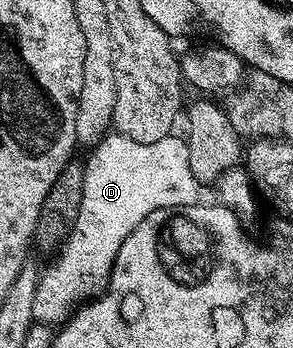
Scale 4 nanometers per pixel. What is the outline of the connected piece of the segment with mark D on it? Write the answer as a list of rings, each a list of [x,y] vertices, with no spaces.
[[[110,132],[98,141],[89,154],[90,159],[85,159],[84,162],[84,196],[80,212],[71,225],[70,235],[57,251],[58,259],[47,270],[43,269],[39,273],[36,300],[32,304],[34,321],[53,328],[65,323],[78,303],[94,296],[94,286],[98,286],[98,282],[102,282],[103,279],[110,280],[110,269],[120,252],[120,244],[124,244],[126,237],[136,228],[136,224],[140,224],[140,220],[144,220],[144,216],[170,210],[173,206],[190,206],[200,198],[200,183],[193,178],[185,137],[171,136],[156,140],[152,144],[140,144],[140,140],[132,140],[123,134]]]

